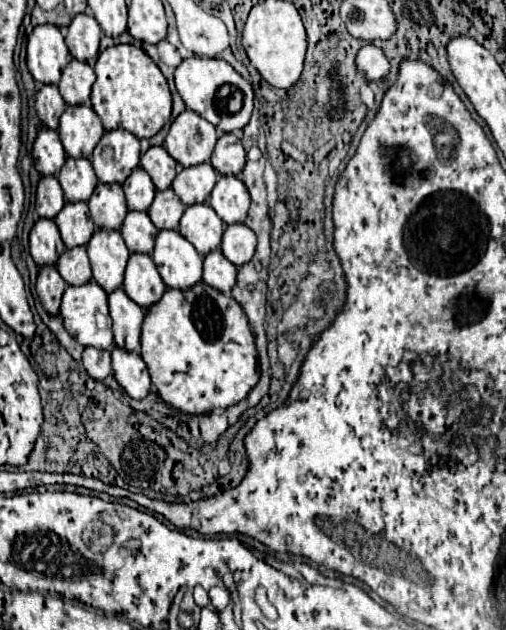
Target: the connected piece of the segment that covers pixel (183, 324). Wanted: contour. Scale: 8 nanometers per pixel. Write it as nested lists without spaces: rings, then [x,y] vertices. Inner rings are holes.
[[[199,281],[197,285],[193,285],[193,289],[187,291],[165,289],[161,301],[147,309],[141,329],[141,357],[147,363],[151,381],[157,387],[159,397],[167,405],[173,405],[183,413],[201,415],[213,411],[215,407],[225,409],[229,405],[235,405],[237,401],[245,399],[259,381],[255,339],[245,311],[237,301],[233,301],[231,295],[205,285],[205,281]]]

